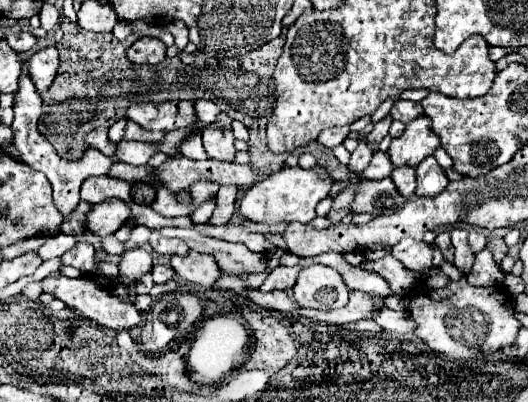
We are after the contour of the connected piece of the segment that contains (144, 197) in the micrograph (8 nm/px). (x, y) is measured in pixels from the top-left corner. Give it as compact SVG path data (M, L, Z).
M134 182L132 184L132 200L136 204L142 204L142 206L150 206L156 198L156 188L150 186L150 184L144 184L144 182Z

